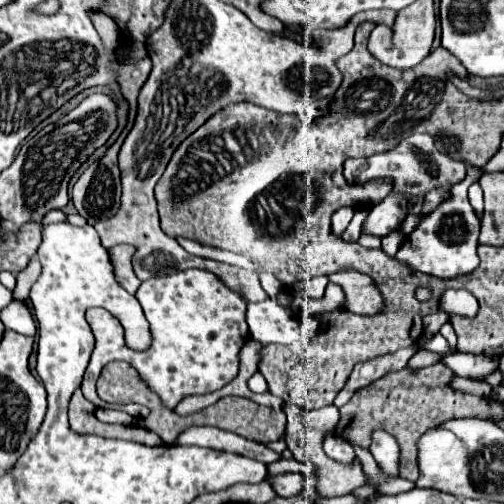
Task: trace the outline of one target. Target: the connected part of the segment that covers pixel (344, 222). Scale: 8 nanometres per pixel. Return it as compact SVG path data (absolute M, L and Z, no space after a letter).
M345 206L345 208L339 208L339 210L333 214L333 232L335 232L335 234L343 234L343 232L345 232L345 228L349 226L349 222L351 222L351 218L353 218L353 212L355 212L355 208Z

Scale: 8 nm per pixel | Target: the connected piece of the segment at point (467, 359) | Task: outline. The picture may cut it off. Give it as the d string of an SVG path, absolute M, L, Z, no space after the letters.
M457 352L445 356L441 362L451 368L458 376L471 378L487 378L493 370L497 370L497 358L483 358L481 355Z

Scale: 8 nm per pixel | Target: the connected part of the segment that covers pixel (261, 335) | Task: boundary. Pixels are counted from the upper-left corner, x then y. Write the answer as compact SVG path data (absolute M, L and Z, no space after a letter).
M275 296L247 306L247 324L253 340L263 344L293 344L299 338L299 316L281 306Z

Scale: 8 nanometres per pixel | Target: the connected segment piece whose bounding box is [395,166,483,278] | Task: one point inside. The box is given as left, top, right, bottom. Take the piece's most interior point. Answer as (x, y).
(444, 243)

